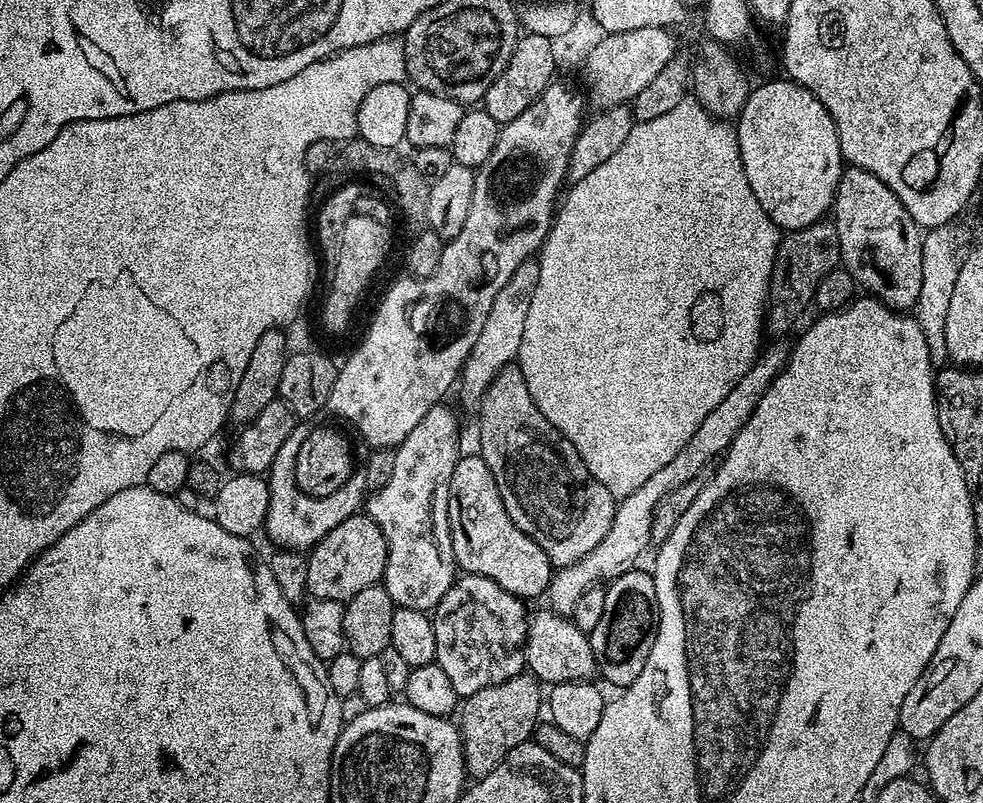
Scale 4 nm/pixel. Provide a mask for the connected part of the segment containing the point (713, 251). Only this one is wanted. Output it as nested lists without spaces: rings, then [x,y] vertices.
[[[686,98],[682,102],[678,102],[678,106],[674,106],[674,110],[669,110],[667,114],[662,114],[659,118],[650,118],[633,123],[630,135],[626,137],[624,145],[612,157],[606,158],[606,162],[602,162],[602,166],[598,166],[598,170],[586,174],[586,178],[582,178],[582,182],[571,185],[567,192],[559,201],[558,211],[552,221],[552,229],[548,231],[548,237],[544,239],[544,245],[540,247],[538,253],[540,265],[538,286],[534,286],[534,298],[530,302],[530,311],[526,314],[526,330],[522,334],[518,363],[522,370],[522,378],[526,378],[526,387],[530,389],[530,398],[534,398],[538,410],[542,410],[542,414],[546,414],[548,421],[570,441],[574,450],[578,450],[578,454],[582,458],[582,462],[586,462],[590,474],[594,474],[594,478],[598,478],[598,482],[602,482],[602,486],[606,486],[606,490],[610,490],[612,496],[623,498],[629,496],[634,490],[638,490],[638,486],[642,486],[642,482],[646,482],[646,478],[658,474],[658,470],[662,470],[662,466],[666,466],[666,462],[670,462],[670,458],[674,458],[674,454],[678,454],[678,450],[682,450],[682,446],[686,446],[686,442],[690,442],[694,430],[698,430],[698,426],[702,426],[702,418],[706,418],[706,414],[710,414],[710,410],[714,410],[714,406],[718,406],[718,402],[722,402],[722,398],[726,398],[726,394],[730,394],[730,390],[734,390],[734,382],[738,382],[738,378],[742,378],[742,374],[746,374],[746,370],[750,370],[750,366],[755,362],[762,348],[760,332],[762,336],[765,331],[764,306],[768,303],[770,270],[774,270],[774,258],[782,239],[782,232],[776,227],[776,223],[768,217],[766,210],[762,210],[762,202],[758,202],[758,198],[754,198],[754,190],[750,190],[750,182],[746,182],[746,170],[742,166],[742,154],[735,127],[729,121],[719,120],[717,116],[710,115],[695,98]]]

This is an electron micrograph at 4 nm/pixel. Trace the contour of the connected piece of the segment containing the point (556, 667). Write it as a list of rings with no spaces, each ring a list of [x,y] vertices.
[[[543,611],[537,616],[535,613],[528,621],[528,641],[524,647],[527,671],[548,686],[579,680],[591,681],[598,669],[589,633],[578,630],[567,615]]]

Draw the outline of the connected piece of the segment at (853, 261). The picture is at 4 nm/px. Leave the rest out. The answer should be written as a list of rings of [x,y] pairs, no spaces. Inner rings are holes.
[[[845,167],[836,187],[834,223],[838,230],[842,267],[856,279],[857,285],[867,295],[875,296],[890,308],[915,309],[918,294],[921,293],[924,237],[920,225],[914,222],[914,218],[910,218],[906,206],[898,202],[898,194],[894,194],[894,190],[890,190],[882,178],[874,178],[874,174],[861,168]]]

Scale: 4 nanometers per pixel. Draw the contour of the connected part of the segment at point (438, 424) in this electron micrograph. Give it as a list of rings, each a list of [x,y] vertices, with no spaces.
[[[447,403],[435,404],[406,434],[402,443],[394,449],[394,471],[386,486],[375,489],[367,497],[366,515],[369,516],[382,530],[388,547],[388,557],[384,567],[384,589],[396,603],[397,608],[422,610],[431,613],[446,598],[446,590],[458,578],[456,559],[454,558],[454,542],[450,538],[450,518],[448,517],[448,499],[450,498],[450,474],[454,474],[454,466],[459,462],[462,449],[460,449],[460,424],[456,416],[447,408]]]

